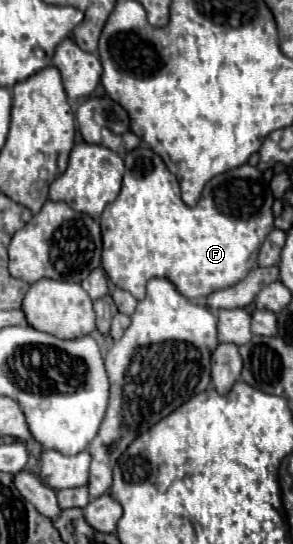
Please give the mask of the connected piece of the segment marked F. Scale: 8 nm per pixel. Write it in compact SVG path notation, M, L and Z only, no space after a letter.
M138 146L136 150L128 152L124 162L126 172L122 190L100 216L104 236L102 268L118 288L128 290L136 300L142 300L146 294L146 282L150 278L168 278L176 284L176 288L180 288L180 292L184 292L184 296L200 300L214 290L238 284L256 266L258 250L266 234L274 228L274 196L256 166L242 164L224 174L218 174L206 184L200 202L190 208L180 198L180 186L174 174L168 172L162 158L148 146Z

